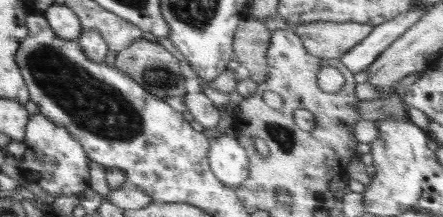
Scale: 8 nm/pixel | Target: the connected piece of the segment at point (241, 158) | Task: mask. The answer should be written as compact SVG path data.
M227 134L210 140L207 151L210 169L219 181L235 191L249 175L247 151L236 138Z

